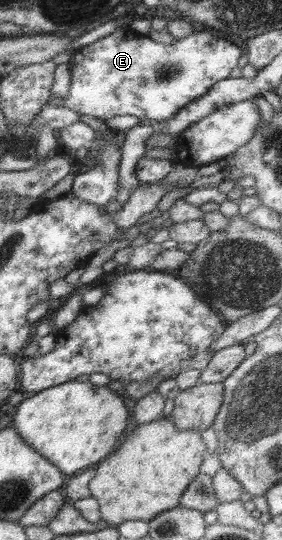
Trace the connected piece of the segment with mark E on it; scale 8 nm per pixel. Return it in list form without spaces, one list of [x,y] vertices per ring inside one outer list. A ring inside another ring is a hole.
[[[117,27],[109,35],[74,50],[68,63],[71,81],[67,97],[63,99],[63,106],[79,114],[99,118],[103,122],[122,114],[130,114],[138,119],[164,121],[179,108],[200,98],[215,82],[228,78],[230,70],[237,66],[237,60],[243,54],[244,50],[236,44],[218,38],[208,31],[194,30],[186,38],[163,44],[152,41],[147,35],[130,33]]]

